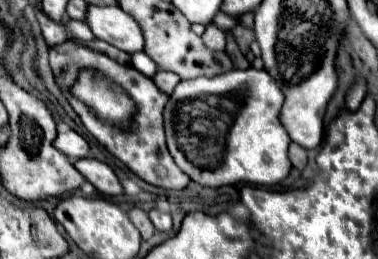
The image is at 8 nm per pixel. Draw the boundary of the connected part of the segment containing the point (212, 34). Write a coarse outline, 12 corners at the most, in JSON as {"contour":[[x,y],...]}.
{"contour":[[213,24],[201,40],[213,52],[225,50],[225,34]]}

